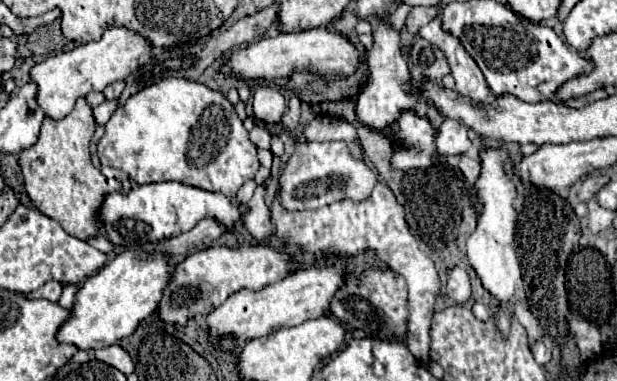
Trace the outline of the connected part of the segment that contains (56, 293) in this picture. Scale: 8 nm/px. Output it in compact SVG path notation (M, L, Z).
M51 280L51 282L43 284L39 290L31 292L29 298L45 298L49 302L57 302L59 296L61 296L61 290L63 290L63 286L59 282L55 282L55 280Z

